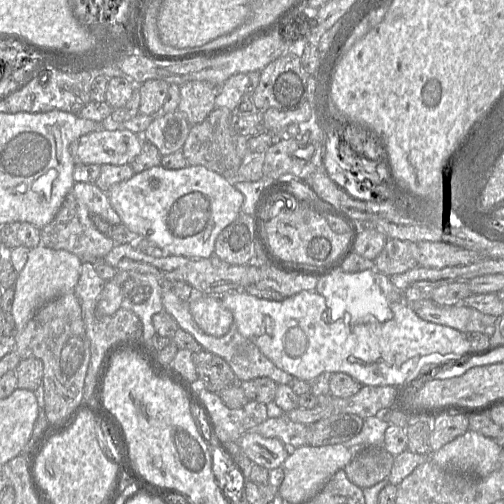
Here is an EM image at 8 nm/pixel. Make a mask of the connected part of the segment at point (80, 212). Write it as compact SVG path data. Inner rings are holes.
M75 182L54 220L40 229L40 245L69 251L77 255L82 262L103 260L115 244L108 236L96 228L92 221L93 214L102 216L111 226L122 223L110 204L107 192L102 191L92 183Z

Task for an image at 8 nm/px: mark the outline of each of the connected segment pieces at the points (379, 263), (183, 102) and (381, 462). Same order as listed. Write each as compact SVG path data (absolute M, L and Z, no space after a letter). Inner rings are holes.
M387 238L385 246L374 261L375 269L387 276L406 272L417 266L410 252L410 244L400 239Z
M197 80L181 85L178 110L185 115L191 126L203 122L213 111L220 87Z
M383 445L354 449L354 456L343 469L348 479L361 489L369 488L387 479L394 457Z

